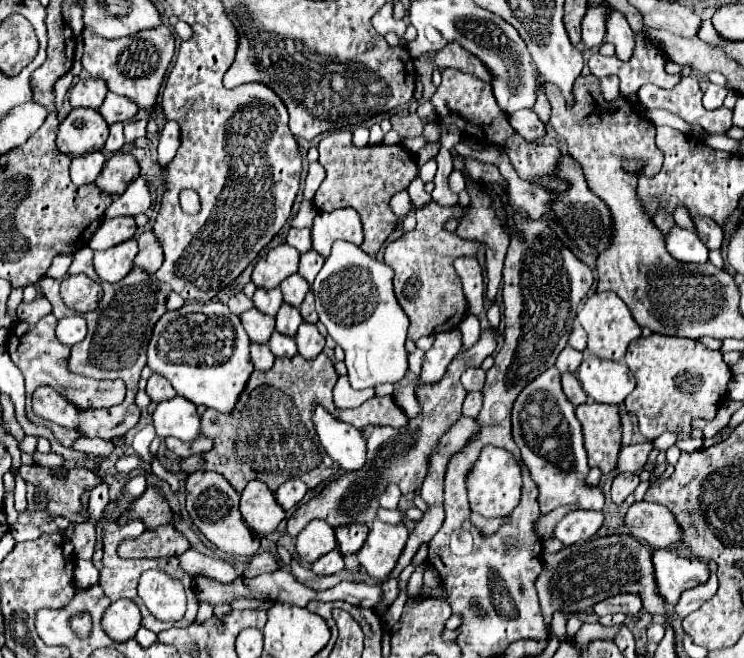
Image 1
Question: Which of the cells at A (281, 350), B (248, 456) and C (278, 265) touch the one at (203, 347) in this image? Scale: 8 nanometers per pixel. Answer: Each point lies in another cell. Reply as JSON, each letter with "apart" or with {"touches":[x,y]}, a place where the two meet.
{"A":"apart","B":{"touches":[235,402]},"C":"apart"}

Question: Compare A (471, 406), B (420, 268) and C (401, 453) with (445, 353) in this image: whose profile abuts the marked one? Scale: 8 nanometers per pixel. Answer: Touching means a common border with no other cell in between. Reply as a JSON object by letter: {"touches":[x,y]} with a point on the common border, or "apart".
{"A":"apart","B":{"touches":[442,331]},"C":{"touches":[443,374]}}

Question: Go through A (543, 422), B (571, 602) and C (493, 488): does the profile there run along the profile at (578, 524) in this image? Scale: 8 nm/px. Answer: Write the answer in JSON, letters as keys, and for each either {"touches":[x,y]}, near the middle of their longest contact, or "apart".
{"A":{"touches":[590,509]},"B":{"touches":[579,542]},"C":"apart"}

